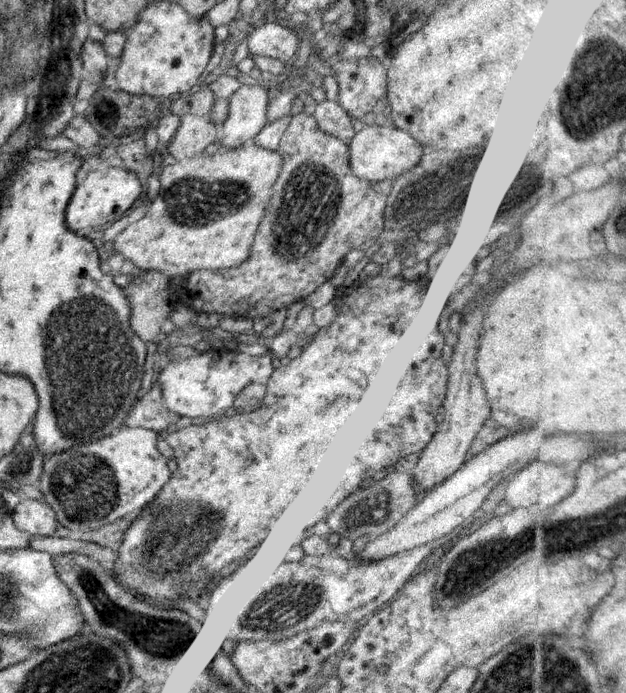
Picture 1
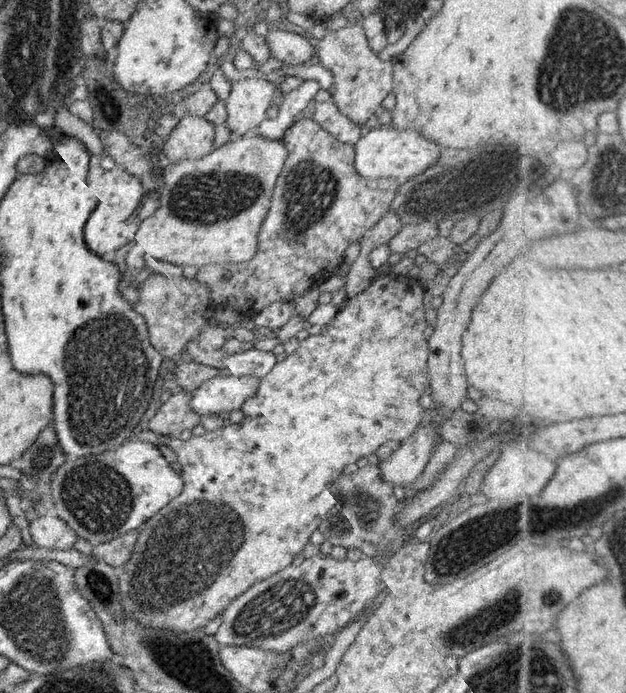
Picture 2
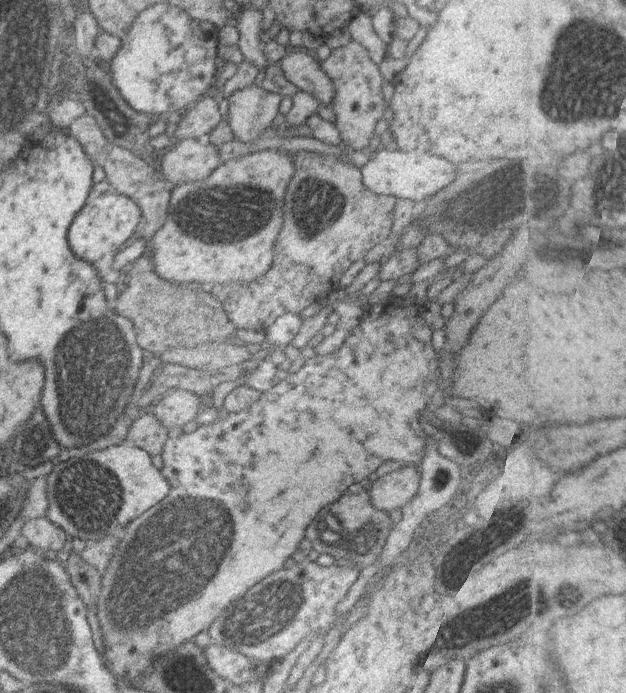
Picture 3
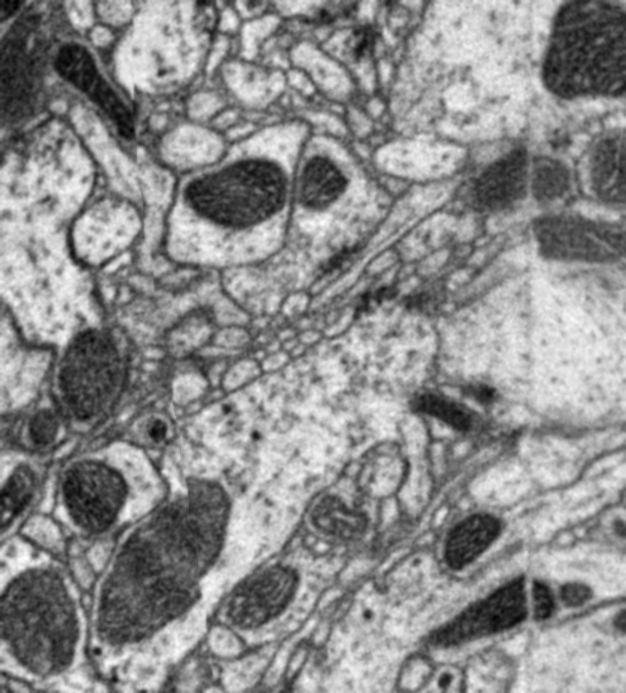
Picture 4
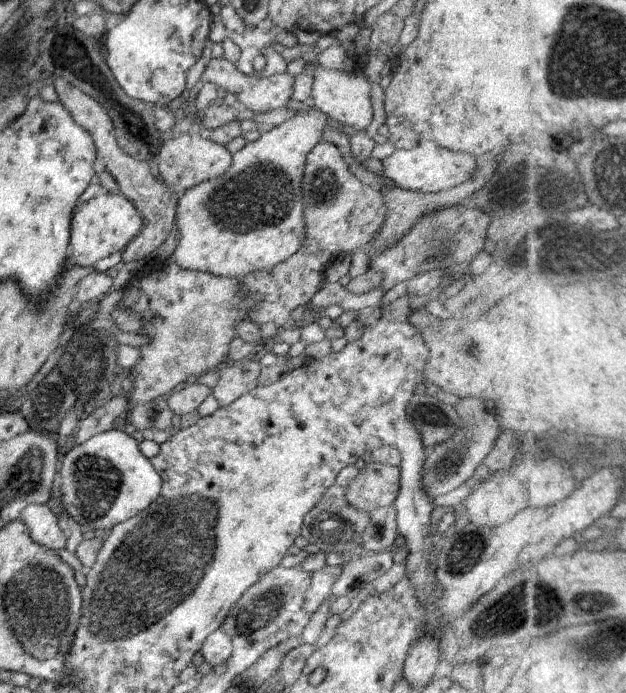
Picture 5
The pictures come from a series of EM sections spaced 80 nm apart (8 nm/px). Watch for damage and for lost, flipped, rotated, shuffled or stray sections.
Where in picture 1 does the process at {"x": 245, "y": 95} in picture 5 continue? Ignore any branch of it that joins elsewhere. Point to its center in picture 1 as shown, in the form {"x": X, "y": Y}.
{"x": 247, "y": 109}

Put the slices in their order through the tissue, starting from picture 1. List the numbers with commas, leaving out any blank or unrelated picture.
1, 2, 3, 4, 5

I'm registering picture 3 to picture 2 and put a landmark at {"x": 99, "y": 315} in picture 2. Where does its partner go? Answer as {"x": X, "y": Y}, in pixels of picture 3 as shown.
{"x": 90, "y": 316}

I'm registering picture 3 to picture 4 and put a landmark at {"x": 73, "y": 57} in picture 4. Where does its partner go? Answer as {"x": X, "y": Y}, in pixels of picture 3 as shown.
{"x": 69, "y": 57}

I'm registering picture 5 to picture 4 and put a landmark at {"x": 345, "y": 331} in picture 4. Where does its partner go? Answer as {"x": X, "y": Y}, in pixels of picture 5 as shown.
{"x": 346, "y": 340}

